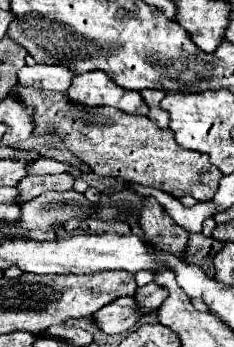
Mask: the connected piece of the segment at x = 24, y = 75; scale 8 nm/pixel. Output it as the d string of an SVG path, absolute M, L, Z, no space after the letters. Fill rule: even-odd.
M34 64L18 70L18 86L36 88L36 90L66 92L70 88L70 78L74 78L74 72L62 66Z

